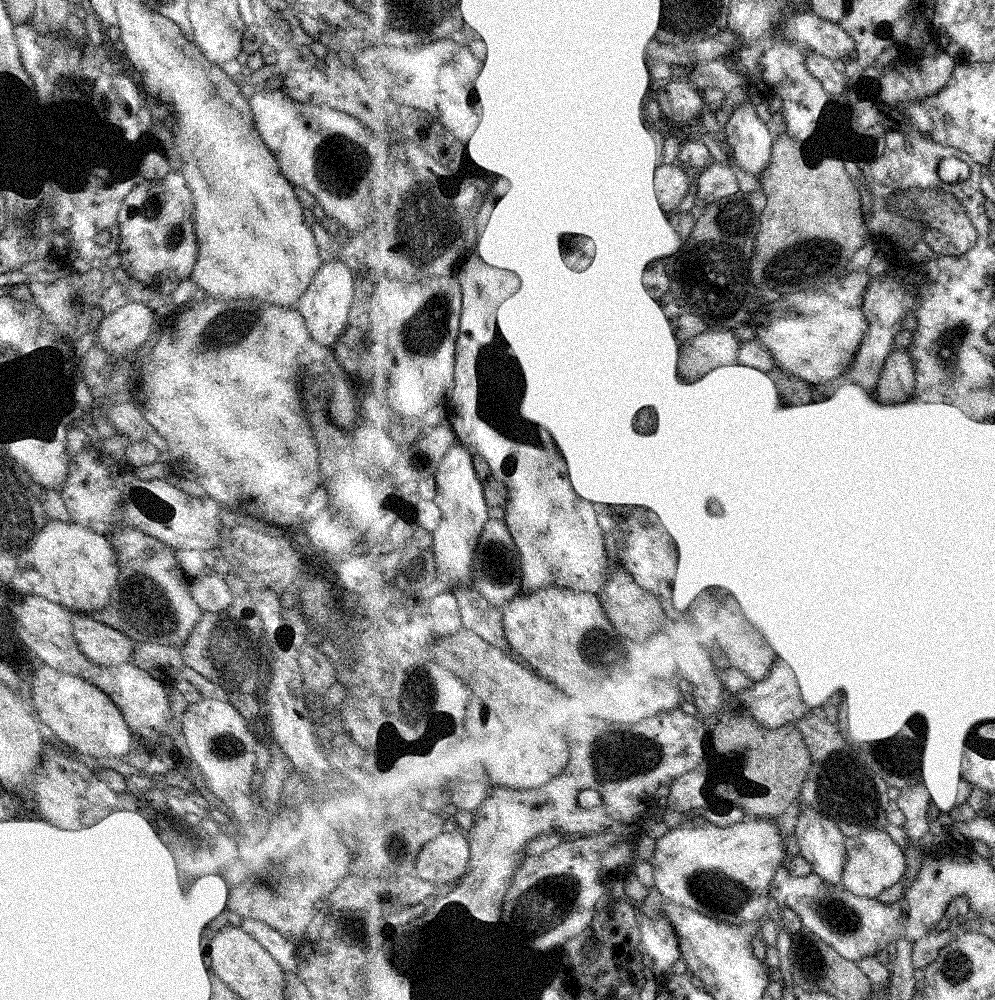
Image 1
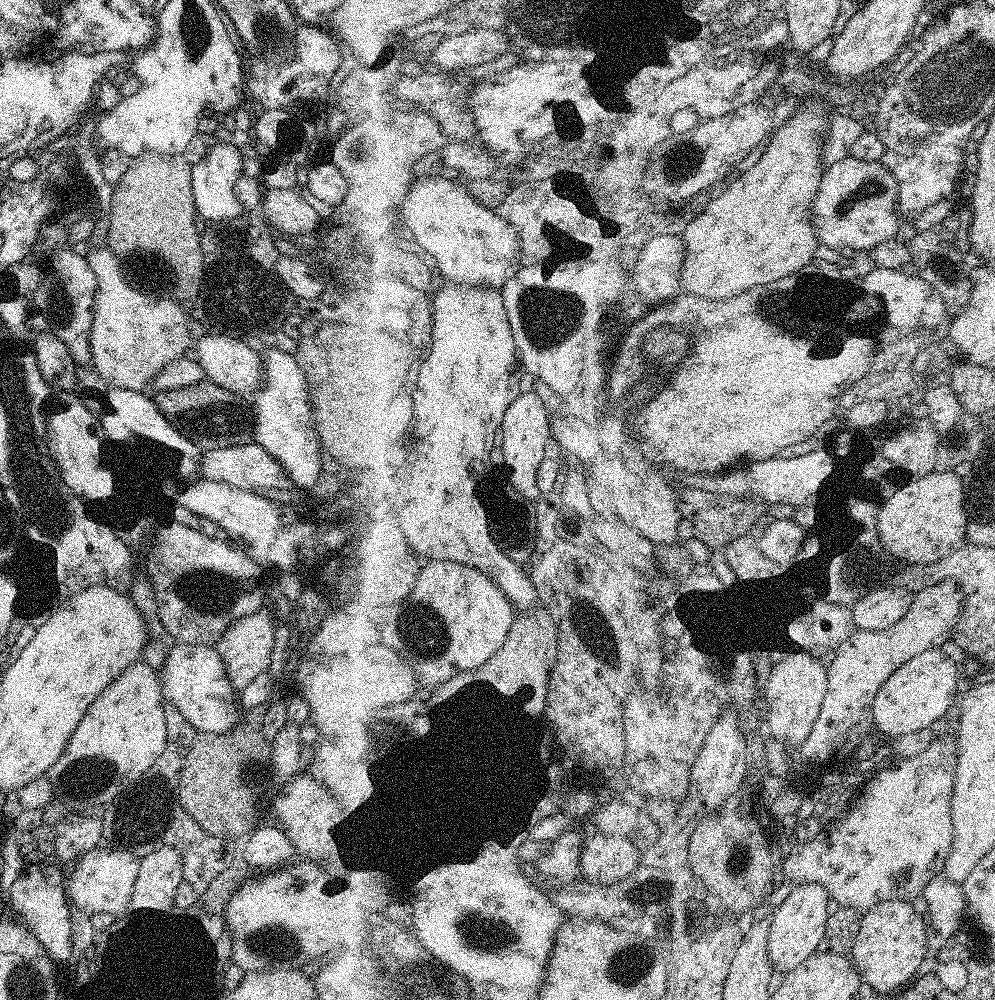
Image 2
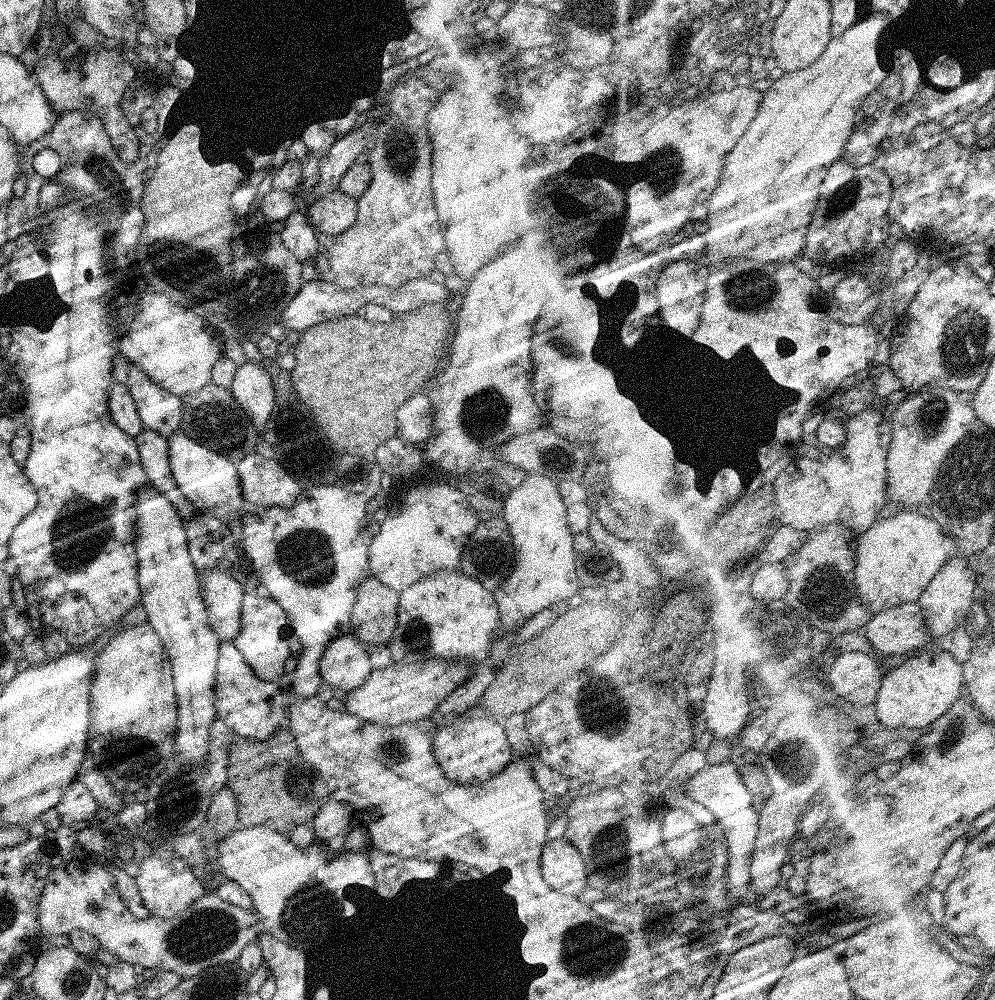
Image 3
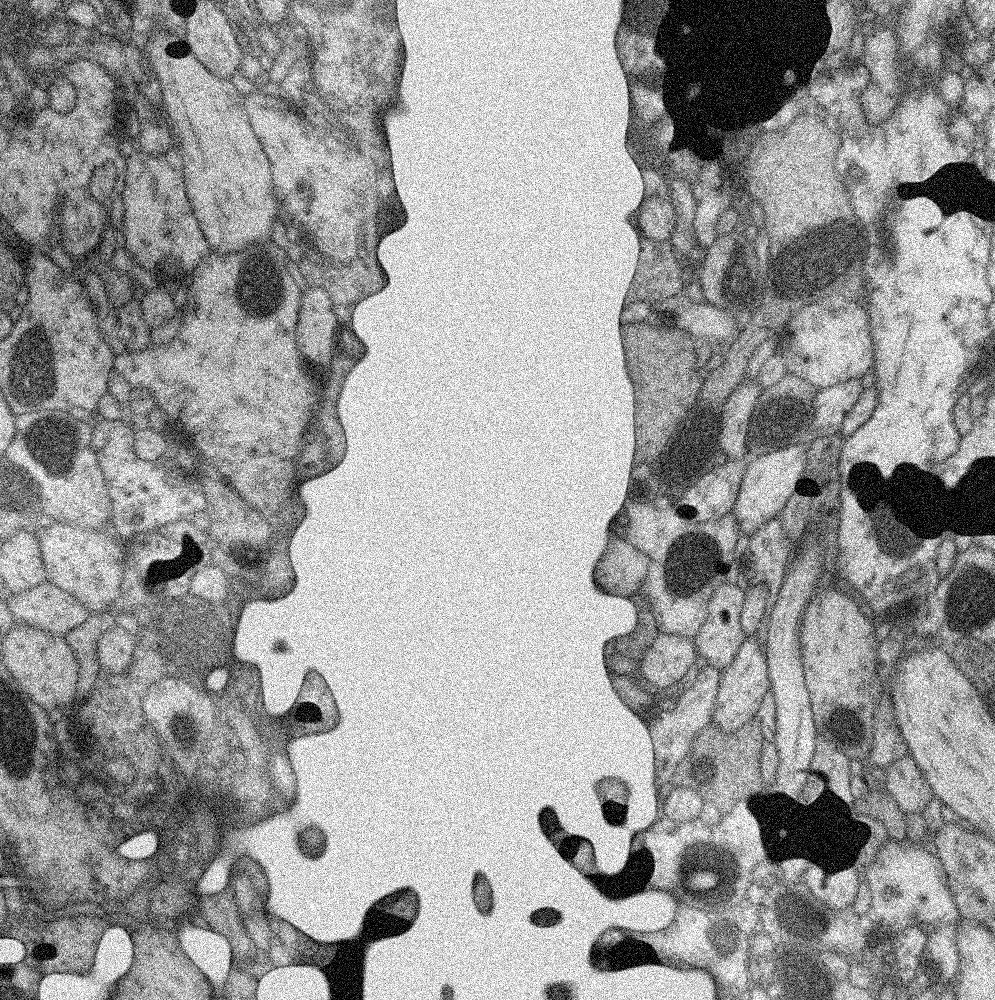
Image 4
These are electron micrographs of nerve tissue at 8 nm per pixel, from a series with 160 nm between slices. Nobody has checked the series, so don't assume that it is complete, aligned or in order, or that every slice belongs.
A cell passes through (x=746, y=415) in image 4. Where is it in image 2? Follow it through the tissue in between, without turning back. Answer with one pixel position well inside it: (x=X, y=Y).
(x=229, y=360)

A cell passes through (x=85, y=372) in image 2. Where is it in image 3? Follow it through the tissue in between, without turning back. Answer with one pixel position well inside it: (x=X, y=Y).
(x=152, y=449)

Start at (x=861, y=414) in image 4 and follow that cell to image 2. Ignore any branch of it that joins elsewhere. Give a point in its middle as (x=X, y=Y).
(x=54, y=360)

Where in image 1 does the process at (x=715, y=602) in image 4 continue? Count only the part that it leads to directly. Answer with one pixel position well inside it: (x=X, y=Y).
(x=748, y=642)

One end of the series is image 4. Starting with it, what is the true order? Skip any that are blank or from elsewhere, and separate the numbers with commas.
4, 3, 1, 2

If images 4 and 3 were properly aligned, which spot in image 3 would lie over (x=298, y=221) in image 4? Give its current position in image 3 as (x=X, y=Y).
(x=701, y=208)

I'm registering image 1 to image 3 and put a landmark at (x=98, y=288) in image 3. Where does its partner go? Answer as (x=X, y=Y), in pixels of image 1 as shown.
(x=900, y=279)

